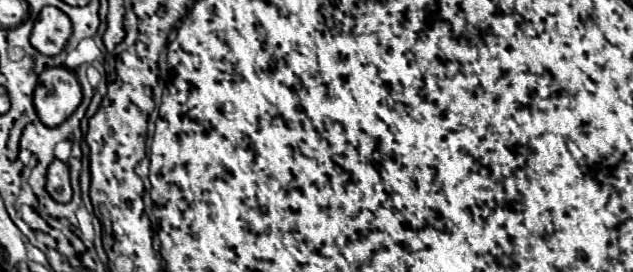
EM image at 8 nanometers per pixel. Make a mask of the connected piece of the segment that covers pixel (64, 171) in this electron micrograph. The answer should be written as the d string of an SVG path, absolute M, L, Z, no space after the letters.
M55 159L47 169L47 193L57 203L69 203L71 201L71 185L69 185L69 167Z

